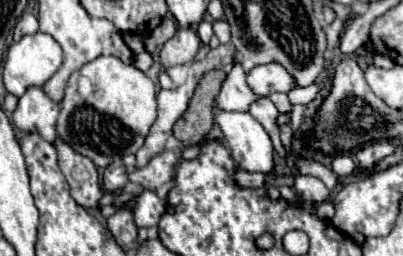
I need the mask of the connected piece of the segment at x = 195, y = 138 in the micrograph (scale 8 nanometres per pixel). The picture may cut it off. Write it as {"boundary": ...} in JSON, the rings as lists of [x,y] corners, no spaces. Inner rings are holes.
{"boundary":[[[222,69],[208,71],[200,85],[194,91],[194,97],[190,99],[190,105],[186,113],[176,121],[174,125],[174,137],[180,139],[186,147],[202,143],[202,139],[208,135],[208,131],[214,125],[214,101],[220,93],[220,87],[226,79],[226,73]]]}

